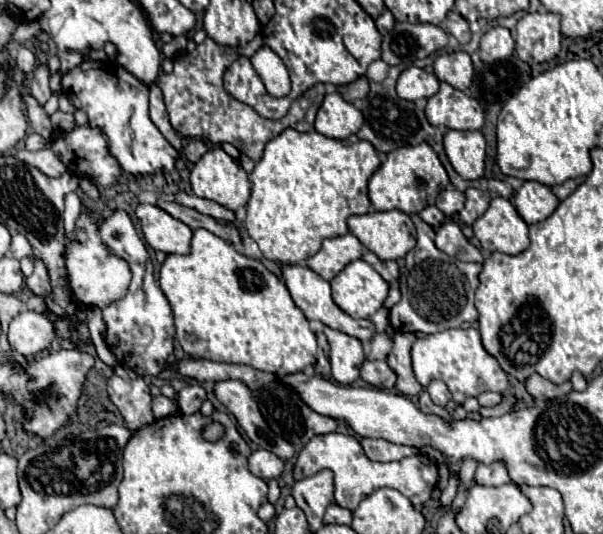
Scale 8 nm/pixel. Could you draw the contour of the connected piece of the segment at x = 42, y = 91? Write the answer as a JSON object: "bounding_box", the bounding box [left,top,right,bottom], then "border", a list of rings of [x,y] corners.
{"bounding_box":[29,65,51,107],"border":[[[45,65],[37,67],[31,83],[29,83],[29,93],[37,99],[37,103],[43,107],[47,99],[51,97],[51,87],[49,87],[49,71]]]}

